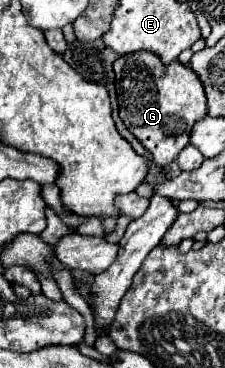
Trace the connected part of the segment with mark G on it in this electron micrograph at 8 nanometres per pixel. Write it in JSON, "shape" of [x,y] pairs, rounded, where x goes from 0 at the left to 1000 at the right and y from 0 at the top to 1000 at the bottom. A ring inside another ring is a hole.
{"shape":[[[644,136],[529,152],[502,190],[529,315],[547,337],[680,418],[689,446],[760,446],[840,391],[858,337],[920,310],[920,272],[893,217],[840,179],[813,179],[787,163],[733,179],[716,158]]]}

